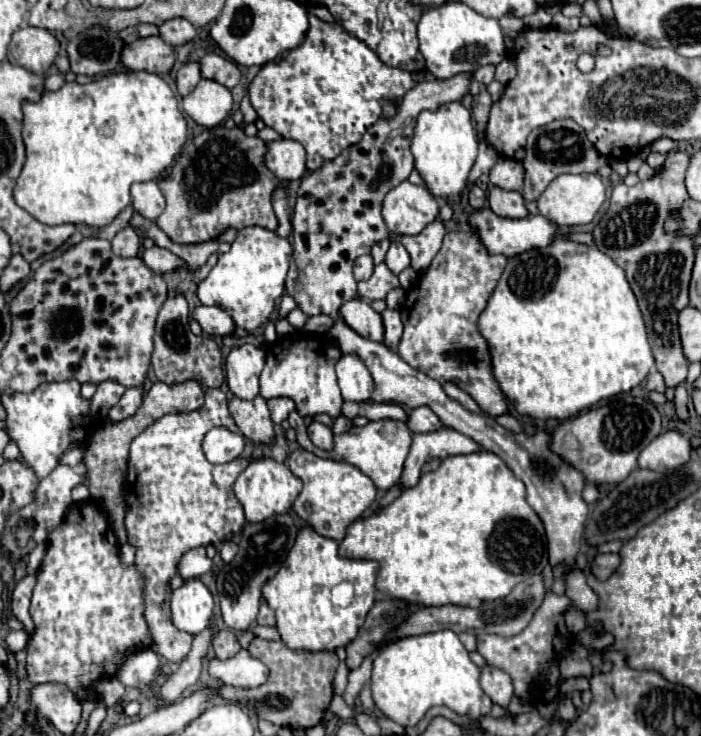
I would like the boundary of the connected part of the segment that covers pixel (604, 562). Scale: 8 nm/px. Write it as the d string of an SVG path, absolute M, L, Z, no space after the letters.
M598 554L594 558L594 562L592 562L592 574L598 580L606 580L618 568L618 564L620 564L620 556L618 554Z

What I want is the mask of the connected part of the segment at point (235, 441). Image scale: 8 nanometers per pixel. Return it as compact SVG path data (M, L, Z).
M212 428L202 446L204 446L204 454L212 464L226 464L232 462L234 458L238 458L244 450L244 436L230 432L228 428Z

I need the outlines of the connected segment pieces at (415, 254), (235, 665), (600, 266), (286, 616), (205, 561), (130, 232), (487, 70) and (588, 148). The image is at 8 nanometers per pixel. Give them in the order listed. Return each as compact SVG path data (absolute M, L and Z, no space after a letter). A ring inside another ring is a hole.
M434 220L432 224L428 224L424 228L424 232L416 234L416 236L400 236L400 234L390 234L388 238L390 240L396 240L396 242L402 242L404 248L408 250L410 258L412 258L412 268L422 274L428 264L434 260L436 252L440 250L442 246L442 238L446 234L446 228L440 220Z
M244 648L228 660L208 660L208 674L236 688L256 688L268 680L268 668Z
M562 238L546 248L532 248L508 258L500 284L476 326L488 342L492 374L500 390L518 414L536 420L566 420L604 398L630 392L654 366L646 326L624 270L598 248Z
M310 526L302 528L286 562L262 588L276 614L276 630L282 642L292 650L306 652L334 652L348 646L376 600L376 574L378 564L374 560L340 558L334 540L316 534Z
M204 546L194 548L194 550L188 550L188 552L182 556L180 564L178 564L178 572L180 572L186 580L198 578L198 576L206 574L210 568L212 568L212 560L206 556Z
M132 226L122 228L122 230L112 238L112 250L114 250L118 256L124 256L124 258L134 258L134 256L138 256L138 252L140 252L140 238L138 238L136 230L134 230Z
M494 64L482 66L482 68L478 68L478 70L474 72L474 80L482 82L482 84L490 84L490 82L494 80L494 70L496 70L496 66L494 66Z
M556 120L546 126L540 126L530 132L528 146L526 146L526 158L524 158L524 190L522 196L526 202L538 200L538 196L544 192L544 188L560 174L584 174L584 172L598 172L602 164L600 154L596 148L592 148L592 142L586 138L586 132L574 122L574 120Z

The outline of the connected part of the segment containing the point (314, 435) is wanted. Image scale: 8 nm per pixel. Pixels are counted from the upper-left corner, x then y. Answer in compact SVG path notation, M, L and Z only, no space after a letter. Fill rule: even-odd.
M312 422L308 426L308 436L312 440L312 444L320 450L332 450L334 448L334 440L332 440L332 430L326 428L320 422Z

